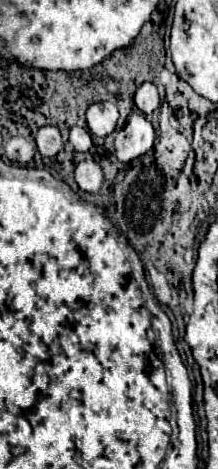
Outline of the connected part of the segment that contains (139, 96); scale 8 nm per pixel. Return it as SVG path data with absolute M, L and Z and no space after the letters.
M144 82L134 94L134 102L146 116L152 114L154 110L158 110L160 108L160 96L158 96L156 86L152 82Z

